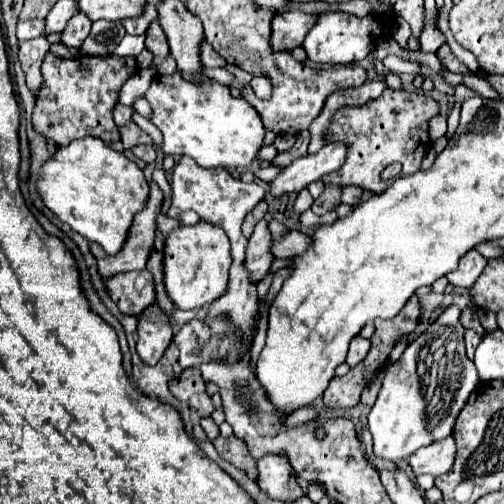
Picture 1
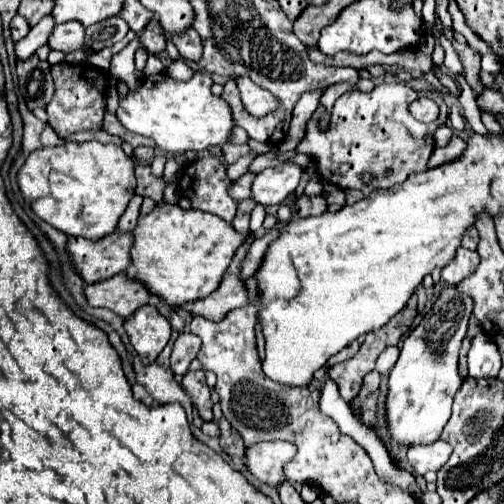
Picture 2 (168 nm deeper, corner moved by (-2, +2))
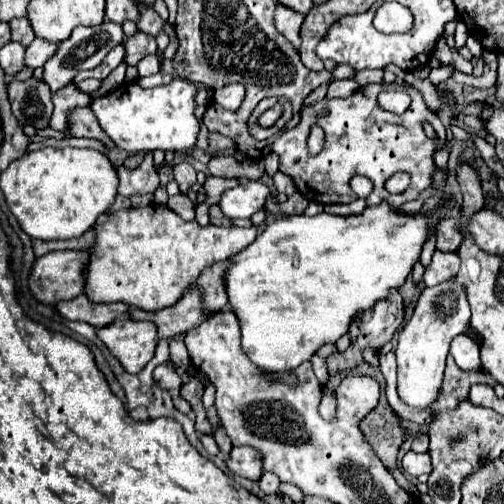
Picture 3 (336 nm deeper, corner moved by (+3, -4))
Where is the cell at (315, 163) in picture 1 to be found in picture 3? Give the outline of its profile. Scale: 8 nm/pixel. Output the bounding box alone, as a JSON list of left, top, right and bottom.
[220,179,270,217]

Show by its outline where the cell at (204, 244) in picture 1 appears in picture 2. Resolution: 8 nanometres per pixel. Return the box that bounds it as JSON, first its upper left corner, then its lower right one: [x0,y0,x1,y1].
[125,203,249,307]

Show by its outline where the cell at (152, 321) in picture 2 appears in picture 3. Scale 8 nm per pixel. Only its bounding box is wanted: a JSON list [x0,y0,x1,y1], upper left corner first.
[98,315,158,373]

